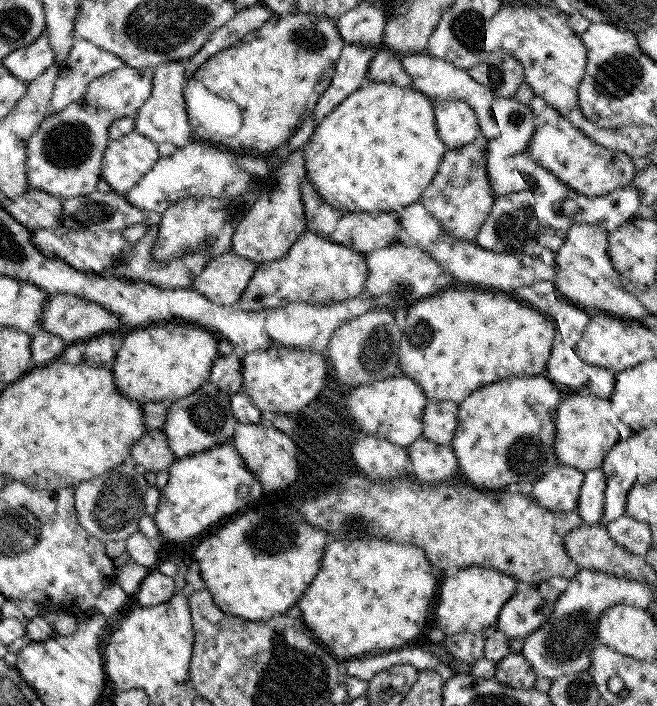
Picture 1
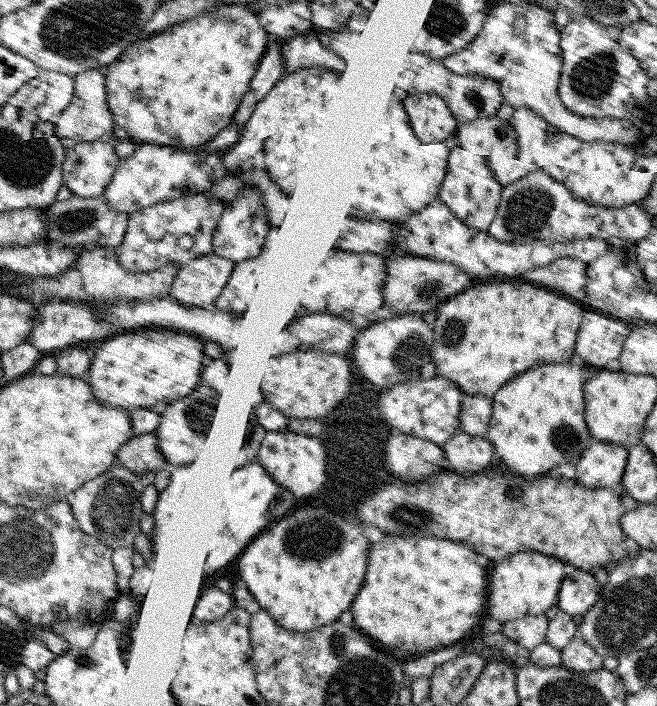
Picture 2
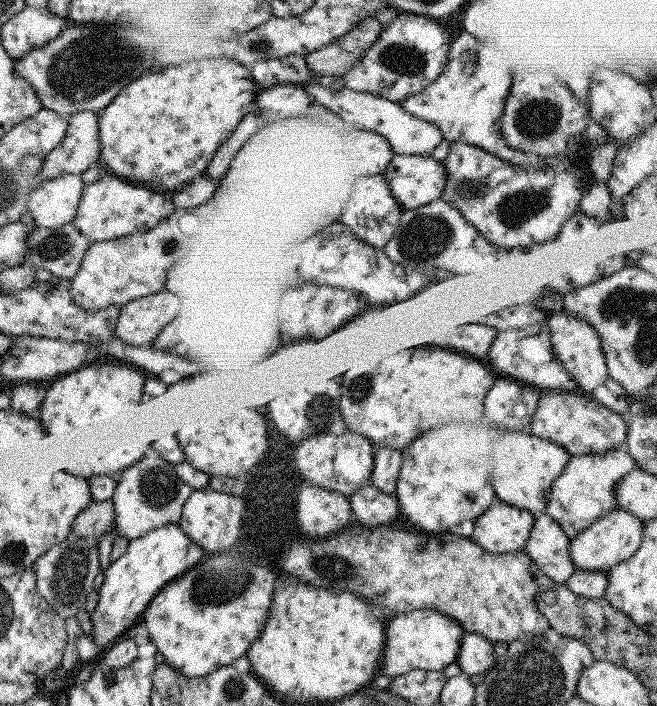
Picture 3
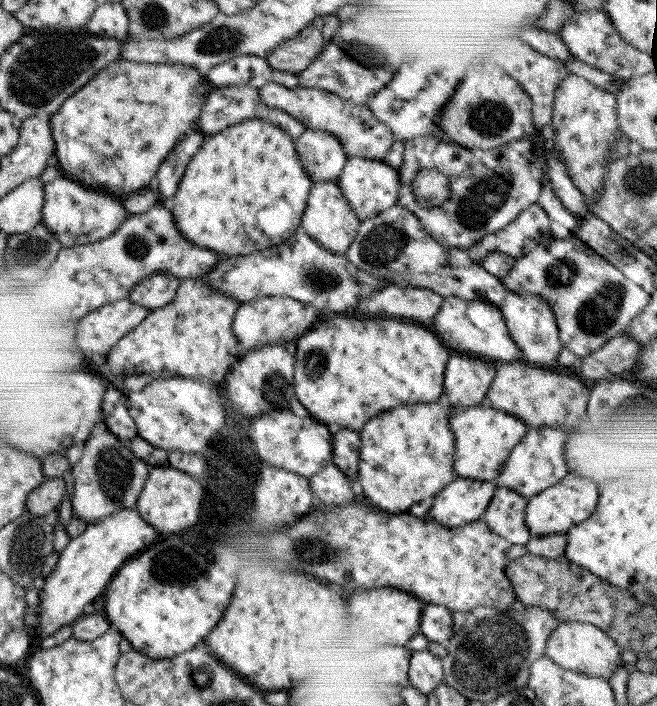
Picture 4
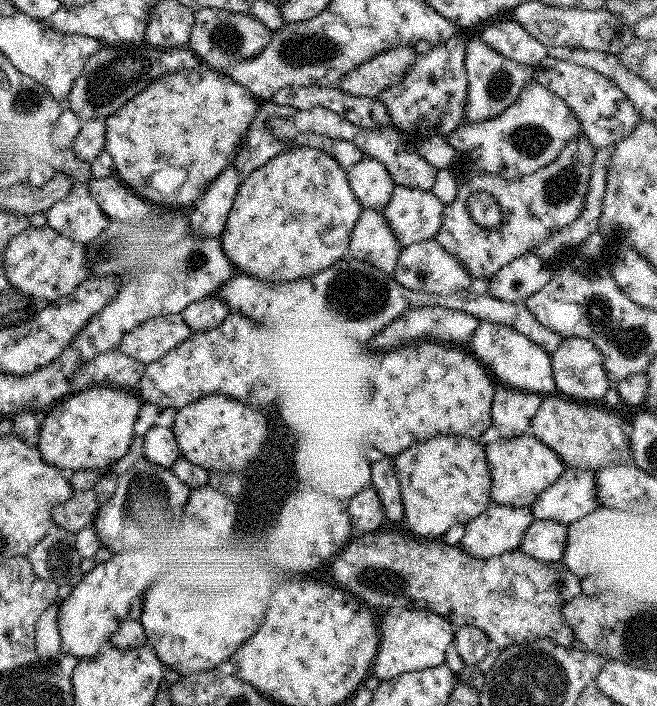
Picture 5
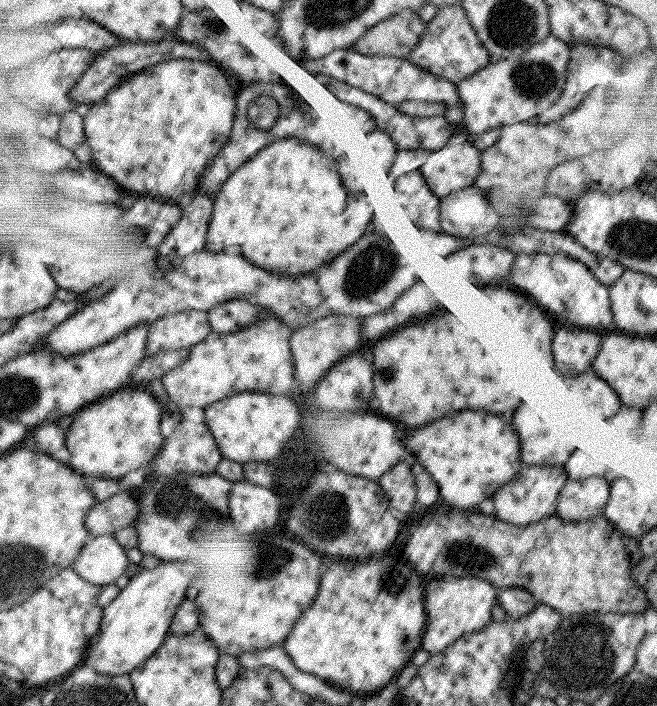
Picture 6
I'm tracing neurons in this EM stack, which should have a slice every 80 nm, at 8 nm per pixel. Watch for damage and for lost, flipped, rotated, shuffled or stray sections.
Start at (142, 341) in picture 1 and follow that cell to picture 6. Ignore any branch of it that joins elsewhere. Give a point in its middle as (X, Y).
(118, 435)

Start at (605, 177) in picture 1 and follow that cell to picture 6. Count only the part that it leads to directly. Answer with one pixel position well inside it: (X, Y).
(514, 171)

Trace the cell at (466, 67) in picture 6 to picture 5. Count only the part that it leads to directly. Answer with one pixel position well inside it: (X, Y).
(431, 101)

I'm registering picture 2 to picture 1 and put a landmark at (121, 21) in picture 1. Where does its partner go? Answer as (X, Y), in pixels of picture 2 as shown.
(34, 27)

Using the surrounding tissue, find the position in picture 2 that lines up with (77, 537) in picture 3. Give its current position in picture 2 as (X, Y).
(118, 471)

